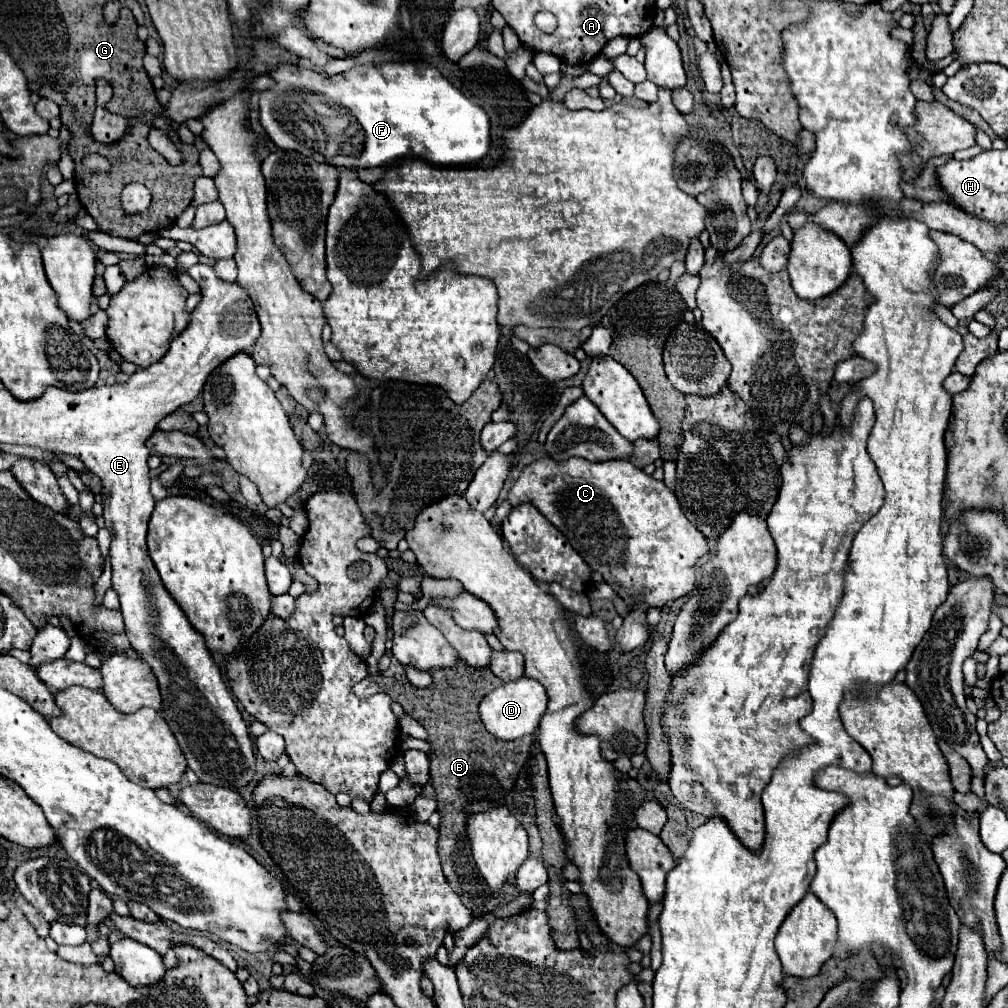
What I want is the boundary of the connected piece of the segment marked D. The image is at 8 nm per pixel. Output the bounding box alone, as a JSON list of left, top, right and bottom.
[478,676,548,740]

